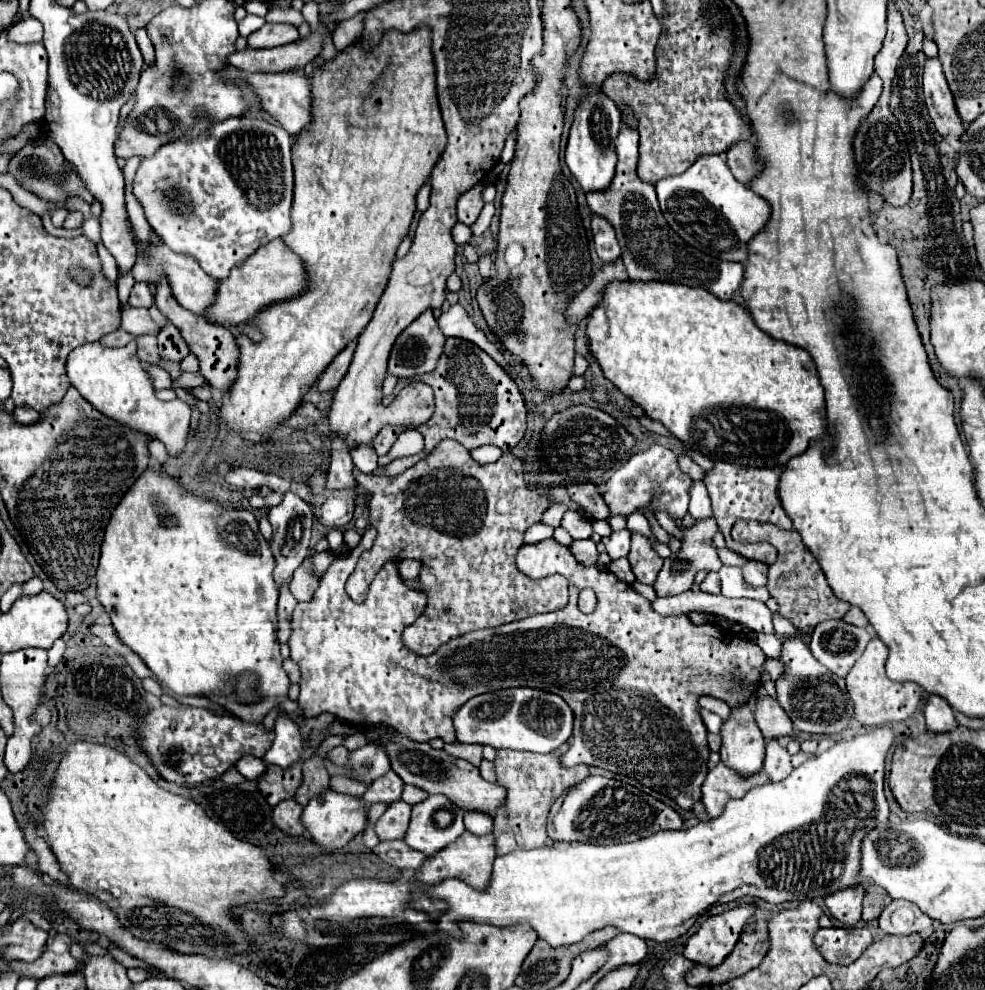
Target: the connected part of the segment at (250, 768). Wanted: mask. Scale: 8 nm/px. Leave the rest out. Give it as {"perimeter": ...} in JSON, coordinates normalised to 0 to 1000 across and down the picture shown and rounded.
{"perimeter":[[[252,762],[252,764],[246,764],[246,766],[238,772],[238,776],[240,776],[248,786],[252,786],[252,788],[260,788],[260,786],[266,784],[270,772],[268,772],[264,766]]]}

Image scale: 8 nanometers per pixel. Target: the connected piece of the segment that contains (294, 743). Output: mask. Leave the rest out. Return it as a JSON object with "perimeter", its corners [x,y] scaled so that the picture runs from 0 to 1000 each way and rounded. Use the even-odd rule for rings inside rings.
{"perimeter":[[[282,721],[278,739],[280,745],[274,758],[266,764],[266,768],[270,772],[280,772],[284,776],[294,776],[301,770],[309,770],[307,768],[309,745],[305,741],[305,735],[301,735],[301,729],[294,727],[290,721]]]}

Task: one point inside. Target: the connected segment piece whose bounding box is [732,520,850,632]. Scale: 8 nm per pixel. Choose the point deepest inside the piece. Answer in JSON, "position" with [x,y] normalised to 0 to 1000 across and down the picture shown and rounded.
{"position":[808,586]}

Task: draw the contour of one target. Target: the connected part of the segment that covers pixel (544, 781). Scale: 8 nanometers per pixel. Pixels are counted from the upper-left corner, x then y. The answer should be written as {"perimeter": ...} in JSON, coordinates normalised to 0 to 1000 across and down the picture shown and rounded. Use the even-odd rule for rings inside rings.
{"perimeter":[[[577,749],[564,756],[558,762],[540,762],[540,760],[522,760],[522,758],[506,758],[502,766],[502,780],[504,780],[504,792],[512,794],[516,804],[514,804],[514,816],[510,816],[504,826],[502,826],[502,848],[504,848],[504,863],[516,863],[524,857],[550,857],[550,855],[560,855],[562,851],[554,842],[554,824],[560,814],[560,810],[579,798],[587,788],[593,788],[597,784],[597,774],[589,772],[583,776],[571,776],[569,774],[569,764],[577,758]]]}

